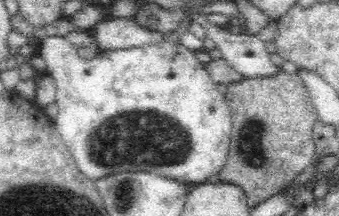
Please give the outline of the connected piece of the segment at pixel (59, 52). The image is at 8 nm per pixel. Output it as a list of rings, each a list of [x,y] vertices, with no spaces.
[[[55,35],[46,36],[38,41],[37,54],[45,60],[47,74],[53,78],[54,94],[56,95],[56,128],[60,131],[66,148],[74,155],[78,167],[87,177],[95,180],[112,173],[146,172],[164,178],[178,178],[178,182],[184,182],[184,184],[186,182],[203,184],[208,176],[216,174],[224,166],[231,135],[231,108],[226,104],[224,95],[216,89],[216,81],[212,79],[206,63],[200,62],[198,59],[197,50],[186,48],[183,44],[169,39],[160,39],[158,42],[143,44],[139,47],[101,50],[96,57],[88,60],[82,59],[78,55],[77,48],[71,41]]]

